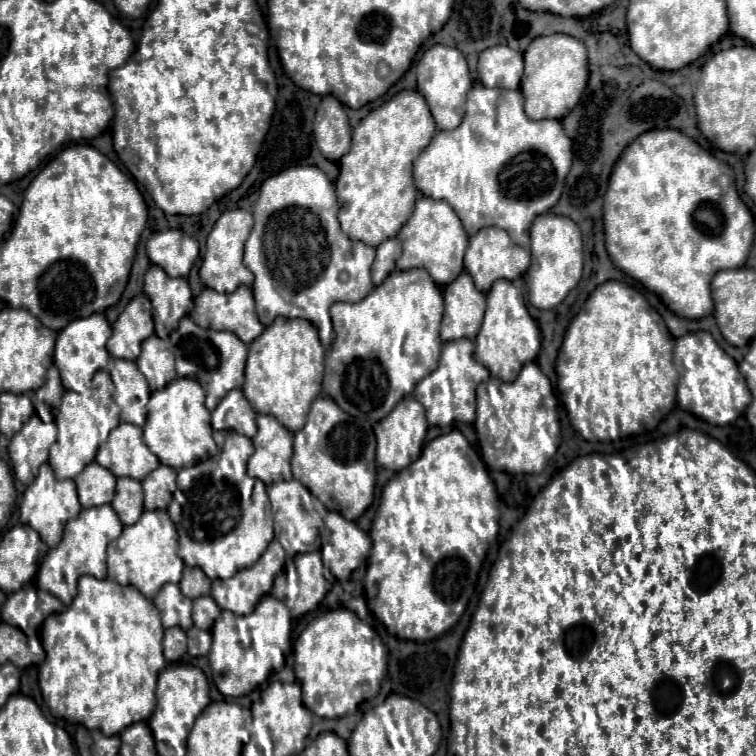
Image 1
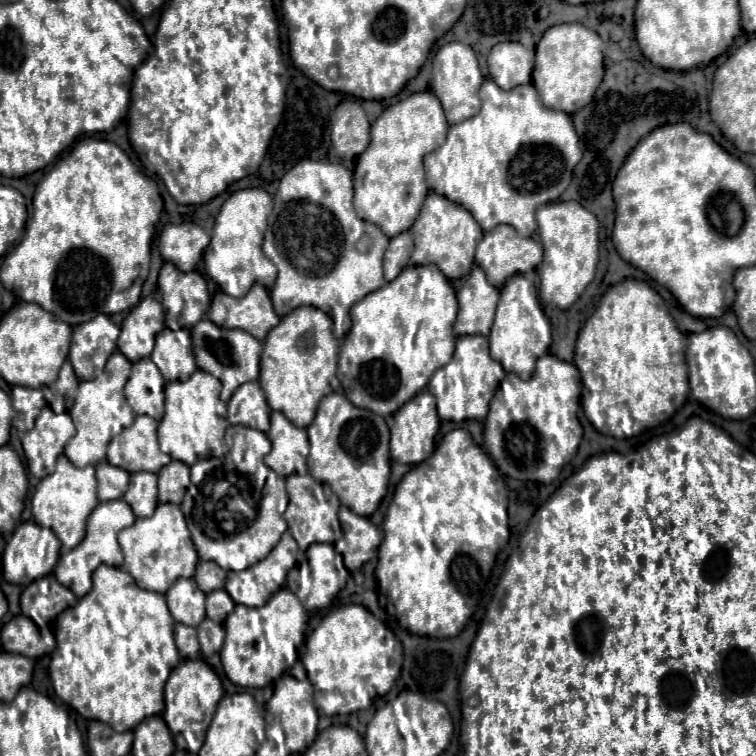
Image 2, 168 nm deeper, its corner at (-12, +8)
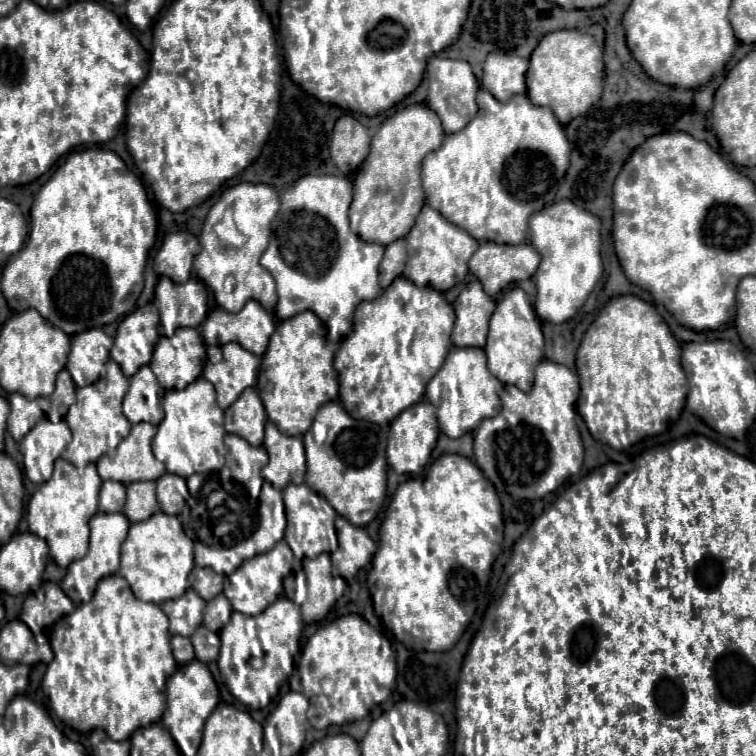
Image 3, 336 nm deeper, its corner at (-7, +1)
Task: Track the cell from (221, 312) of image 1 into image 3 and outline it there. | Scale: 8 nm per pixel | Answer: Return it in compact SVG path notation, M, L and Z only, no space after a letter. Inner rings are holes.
M249 300L241 312L237 314L229 314L221 308L213 310L207 320L201 326L201 334L205 338L205 344L209 346L223 346L227 342L239 342L245 350L251 350L255 356L263 356L267 350L267 342L271 338L271 334L275 332L275 316L271 312L267 312L259 302Z

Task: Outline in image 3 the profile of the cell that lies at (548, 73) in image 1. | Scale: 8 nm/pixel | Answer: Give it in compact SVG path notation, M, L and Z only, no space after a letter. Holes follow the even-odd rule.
M559 30L547 34L531 54L527 70L527 94L535 106L547 106L565 126L585 114L603 92L603 50L595 38L579 30Z

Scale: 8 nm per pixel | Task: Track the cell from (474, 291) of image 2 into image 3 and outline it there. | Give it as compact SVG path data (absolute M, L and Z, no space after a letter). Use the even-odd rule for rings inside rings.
M473 280L461 290L453 308L457 314L451 334L453 344L457 348L483 348L487 340L489 318L495 310L495 300L483 292L479 280Z

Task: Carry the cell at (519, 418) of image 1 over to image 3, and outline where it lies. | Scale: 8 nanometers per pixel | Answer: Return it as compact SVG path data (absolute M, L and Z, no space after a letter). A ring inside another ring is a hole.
M543 360L537 370L535 370L535 384L533 384L533 390L529 394L523 394L519 388L515 386L505 386L505 392L501 396L501 402L503 402L503 408L501 412L495 416L495 418L487 418L479 424L479 428L473 432L473 440L475 440L475 462L477 466L481 468L481 472L485 474L485 478L499 490L499 492L507 492L511 494L513 498L519 498L519 500L537 500L537 498L543 498L547 494L551 494L553 490L557 490L569 476L577 474L581 470L581 464L583 464L583 442L581 442L581 434L579 434L579 428L577 428L577 422L575 422L575 404L577 404L577 398L579 398L579 376L569 370L567 366L563 364L557 364L557 362L551 362L551 360Z

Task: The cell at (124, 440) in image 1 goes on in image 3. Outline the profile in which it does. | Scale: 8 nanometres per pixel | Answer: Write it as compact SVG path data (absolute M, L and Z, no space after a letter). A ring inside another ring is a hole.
M139 422L131 428L131 434L111 454L103 454L97 460L97 470L103 480L115 480L121 484L139 480L157 480L165 474L165 466L153 456L151 440L157 428L149 422Z

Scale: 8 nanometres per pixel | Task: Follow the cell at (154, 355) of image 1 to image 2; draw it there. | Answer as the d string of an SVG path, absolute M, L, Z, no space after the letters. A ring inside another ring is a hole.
M164 329L156 337L156 347L150 359L160 369L166 381L184 381L196 371L196 361L192 355L192 339L188 329Z

